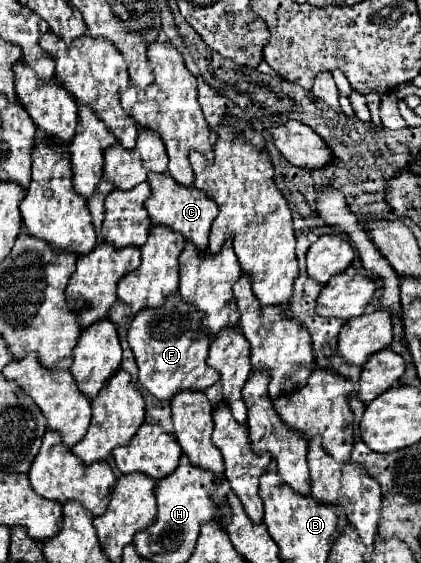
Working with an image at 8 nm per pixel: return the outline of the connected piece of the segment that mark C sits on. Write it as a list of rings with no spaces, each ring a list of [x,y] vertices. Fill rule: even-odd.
[[[148,175],[148,183],[152,187],[152,197],[146,199],[146,209],[150,213],[152,225],[166,225],[174,231],[182,233],[186,239],[190,239],[198,249],[204,251],[208,247],[208,233],[210,225],[218,215],[218,205],[200,189],[196,187],[182,187],[180,183],[172,181],[172,175]]]

